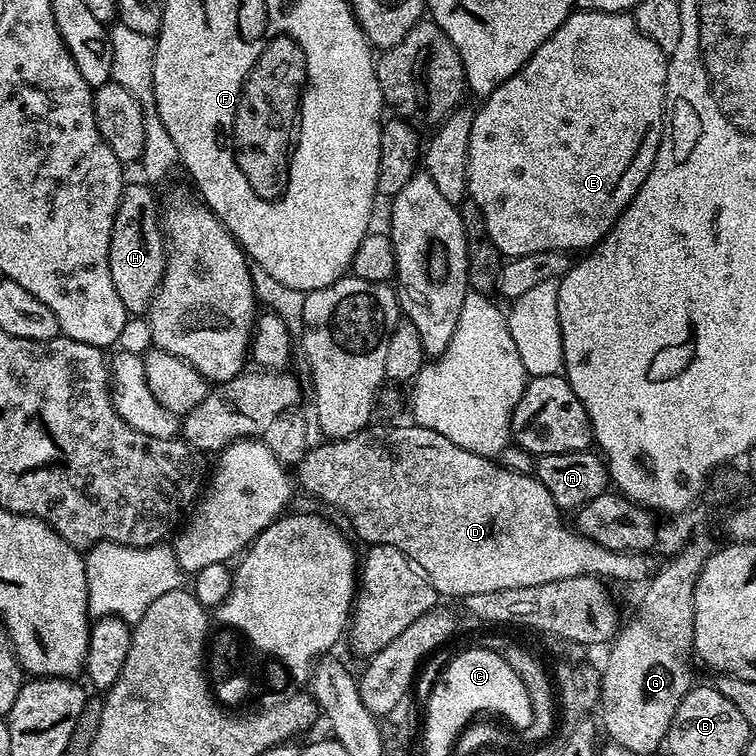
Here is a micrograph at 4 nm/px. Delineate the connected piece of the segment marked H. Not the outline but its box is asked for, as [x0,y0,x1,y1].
[110,183,166,314]

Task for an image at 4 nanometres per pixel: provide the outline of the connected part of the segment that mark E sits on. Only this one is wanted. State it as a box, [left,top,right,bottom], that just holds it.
[468,10,669,257]

